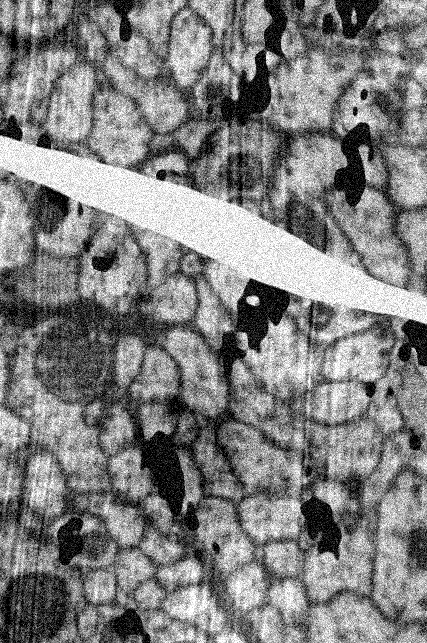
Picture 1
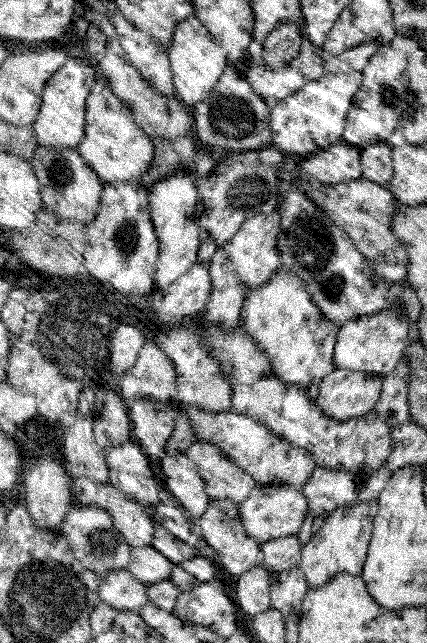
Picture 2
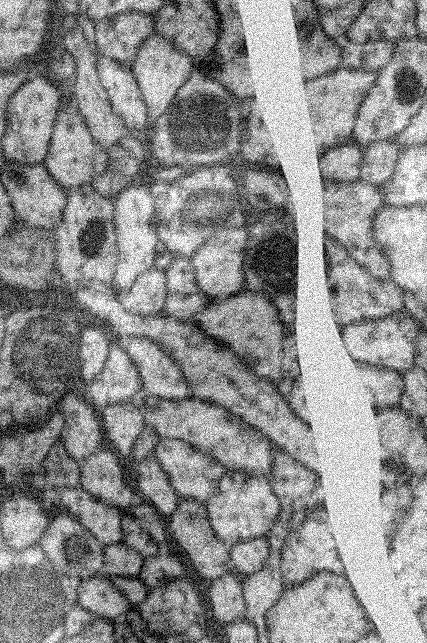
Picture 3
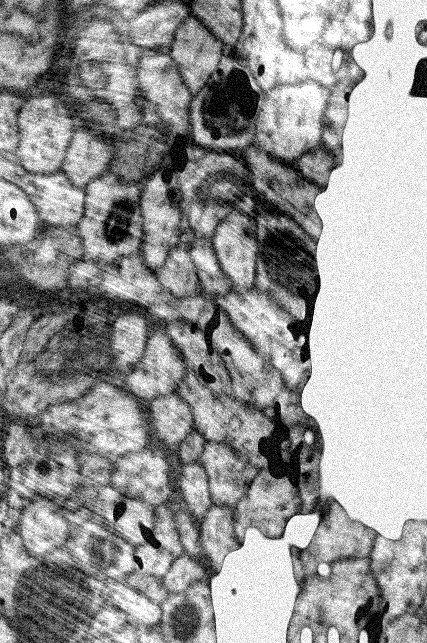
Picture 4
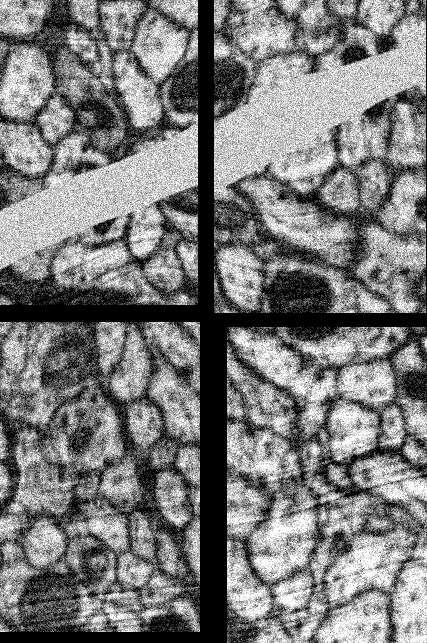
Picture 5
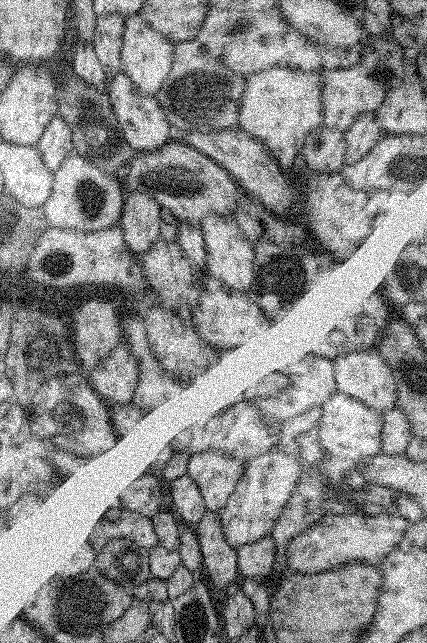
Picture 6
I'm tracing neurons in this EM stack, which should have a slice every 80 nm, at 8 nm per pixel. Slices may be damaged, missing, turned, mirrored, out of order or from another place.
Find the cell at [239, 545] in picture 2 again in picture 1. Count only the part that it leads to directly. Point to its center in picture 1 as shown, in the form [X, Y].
[216, 522]

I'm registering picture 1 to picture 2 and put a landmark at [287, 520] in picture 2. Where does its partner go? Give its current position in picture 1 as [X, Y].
[282, 524]

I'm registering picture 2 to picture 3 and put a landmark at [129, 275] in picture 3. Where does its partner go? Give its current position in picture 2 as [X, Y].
[166, 275]

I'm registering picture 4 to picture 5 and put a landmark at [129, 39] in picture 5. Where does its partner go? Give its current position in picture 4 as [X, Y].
[164, 47]

